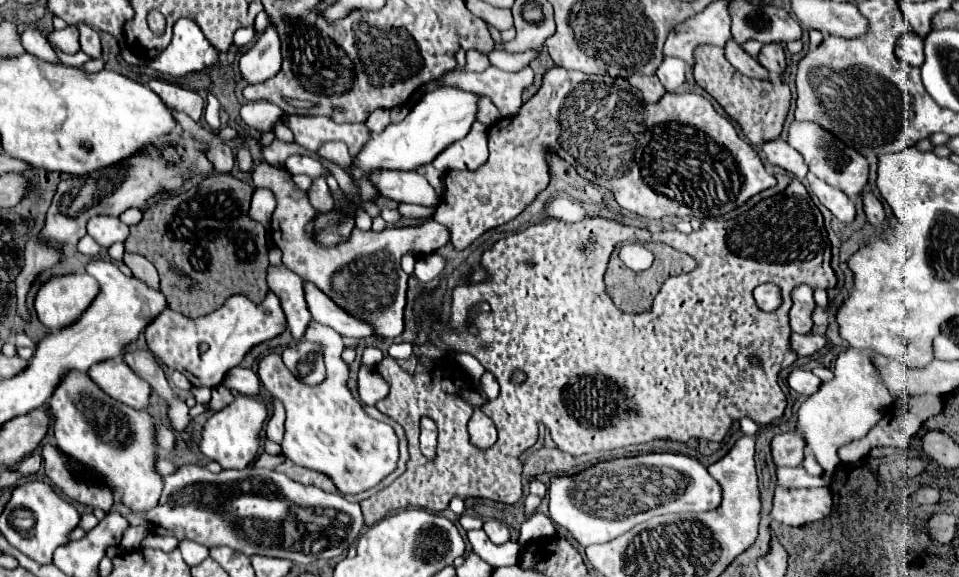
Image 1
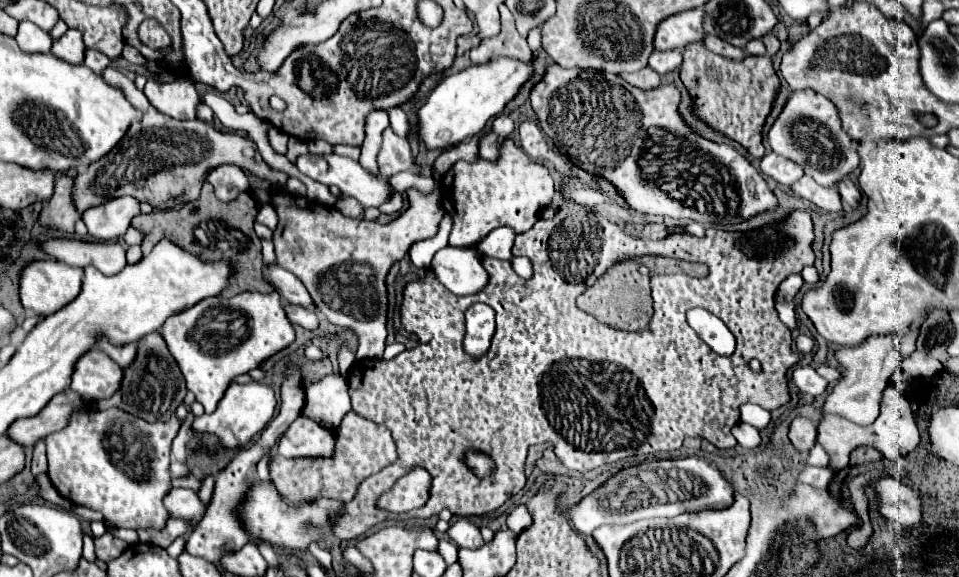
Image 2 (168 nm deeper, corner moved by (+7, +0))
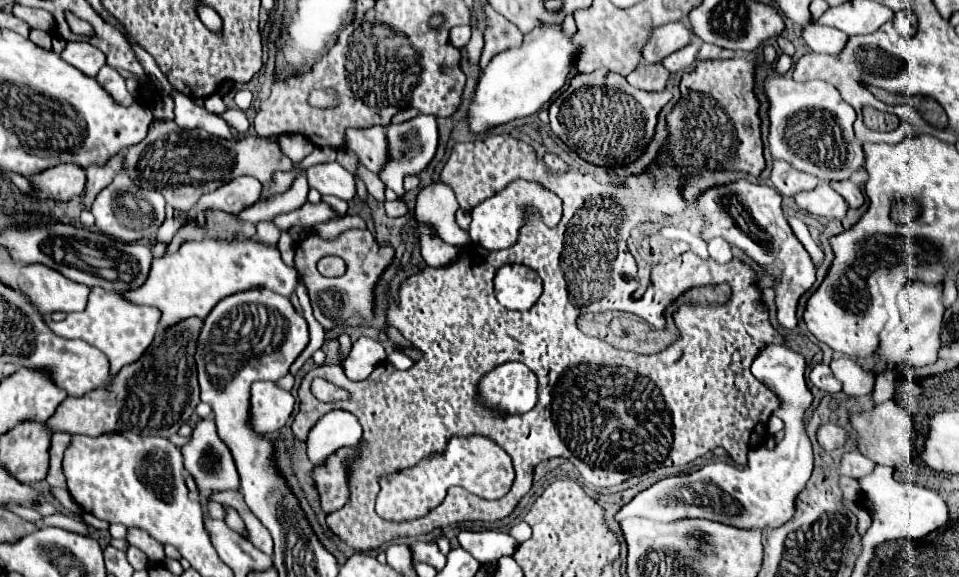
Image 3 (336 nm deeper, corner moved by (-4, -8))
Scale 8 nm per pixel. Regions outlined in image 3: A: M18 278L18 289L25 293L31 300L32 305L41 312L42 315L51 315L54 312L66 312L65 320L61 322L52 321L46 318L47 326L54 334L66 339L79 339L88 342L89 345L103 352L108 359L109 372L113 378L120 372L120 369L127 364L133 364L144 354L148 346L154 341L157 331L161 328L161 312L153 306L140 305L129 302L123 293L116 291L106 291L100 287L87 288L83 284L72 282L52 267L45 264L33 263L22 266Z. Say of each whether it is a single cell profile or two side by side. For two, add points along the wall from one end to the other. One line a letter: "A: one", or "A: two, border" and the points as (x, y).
A: two, border (91, 289), (84, 308), (67, 313)

